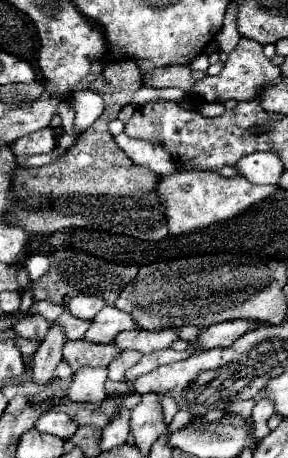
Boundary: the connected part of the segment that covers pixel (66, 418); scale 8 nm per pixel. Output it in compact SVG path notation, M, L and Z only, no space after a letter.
M45 412L43 416L39 416L37 420L37 430L39 432L47 432L47 434L53 434L53 436L59 436L63 440L69 440L75 432L77 432L77 424L71 424L71 416L65 414L65 412Z

